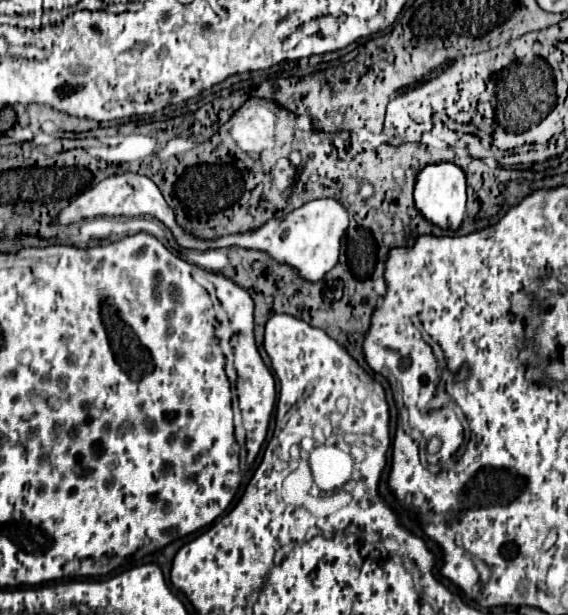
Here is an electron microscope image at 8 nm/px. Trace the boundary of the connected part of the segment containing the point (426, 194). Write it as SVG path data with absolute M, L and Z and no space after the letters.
M439 162L439 164L427 164L419 174L415 182L415 204L421 210L421 214L441 226L457 230L465 218L465 202L467 202L467 178L465 172L453 164L453 162Z

